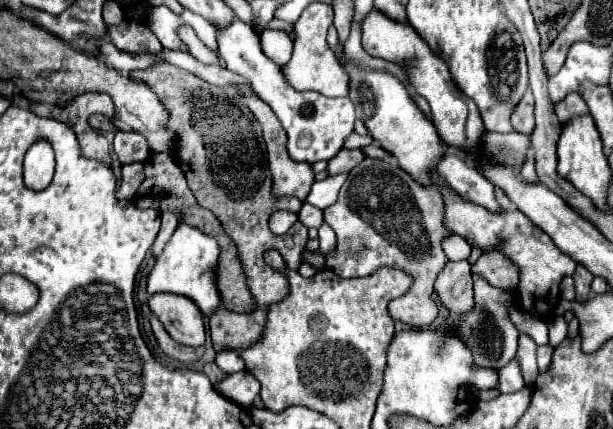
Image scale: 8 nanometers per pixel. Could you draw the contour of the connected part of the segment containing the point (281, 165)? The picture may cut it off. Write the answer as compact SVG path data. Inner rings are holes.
M228 84L228 88L234 88L238 92L238 96L244 100L244 104L252 110L252 114L256 116L256 120L262 124L264 128L264 140L268 146L268 160L270 160L270 172L272 172L272 196L274 198L282 198L282 196L296 196L296 198L306 198L310 192L310 186L314 182L314 172L310 168L310 164L300 164L290 160L288 152L286 152L286 132L282 130L276 114L272 112L272 108L246 84Z

